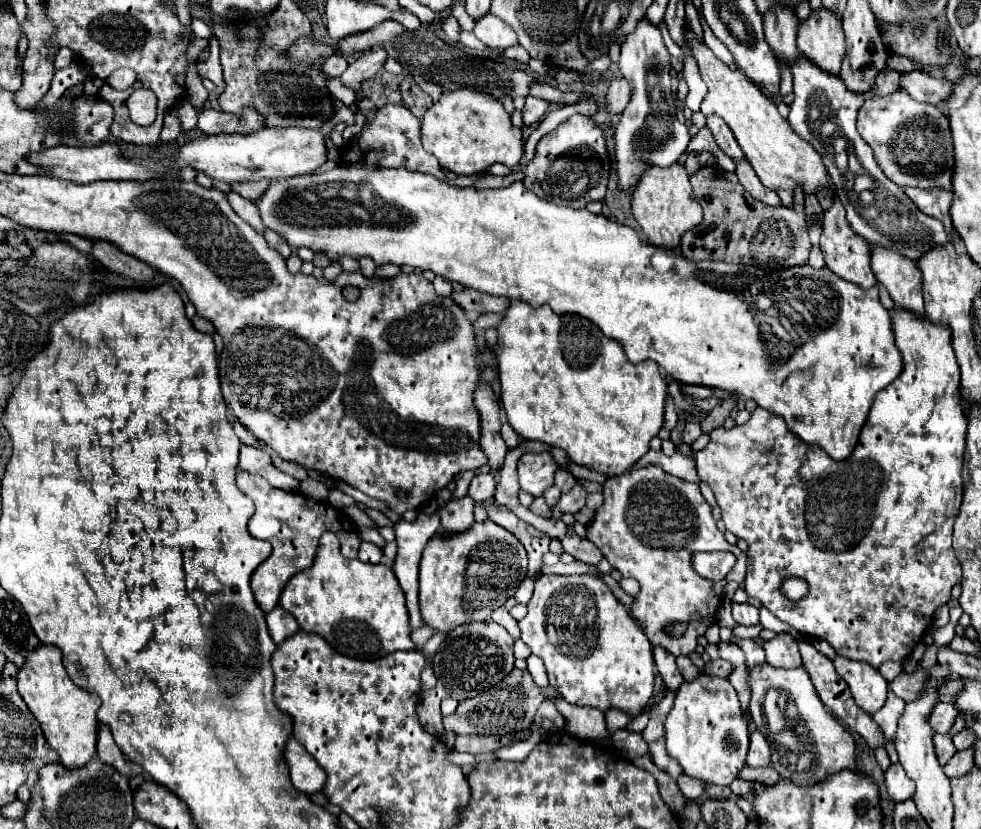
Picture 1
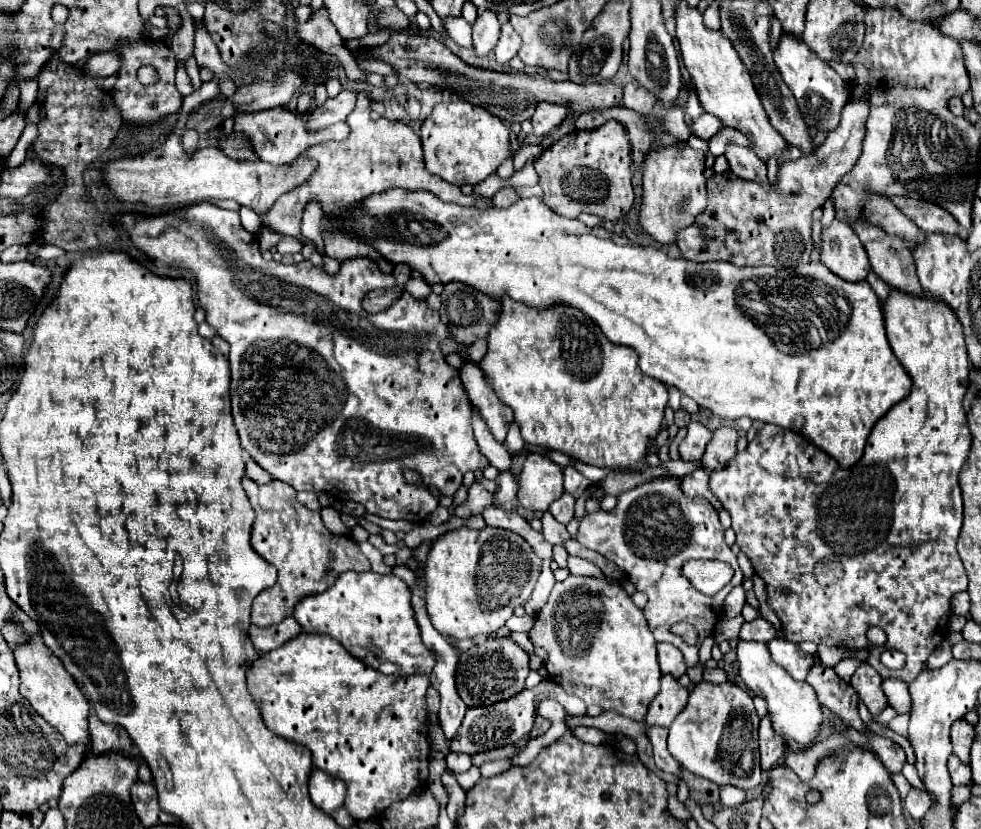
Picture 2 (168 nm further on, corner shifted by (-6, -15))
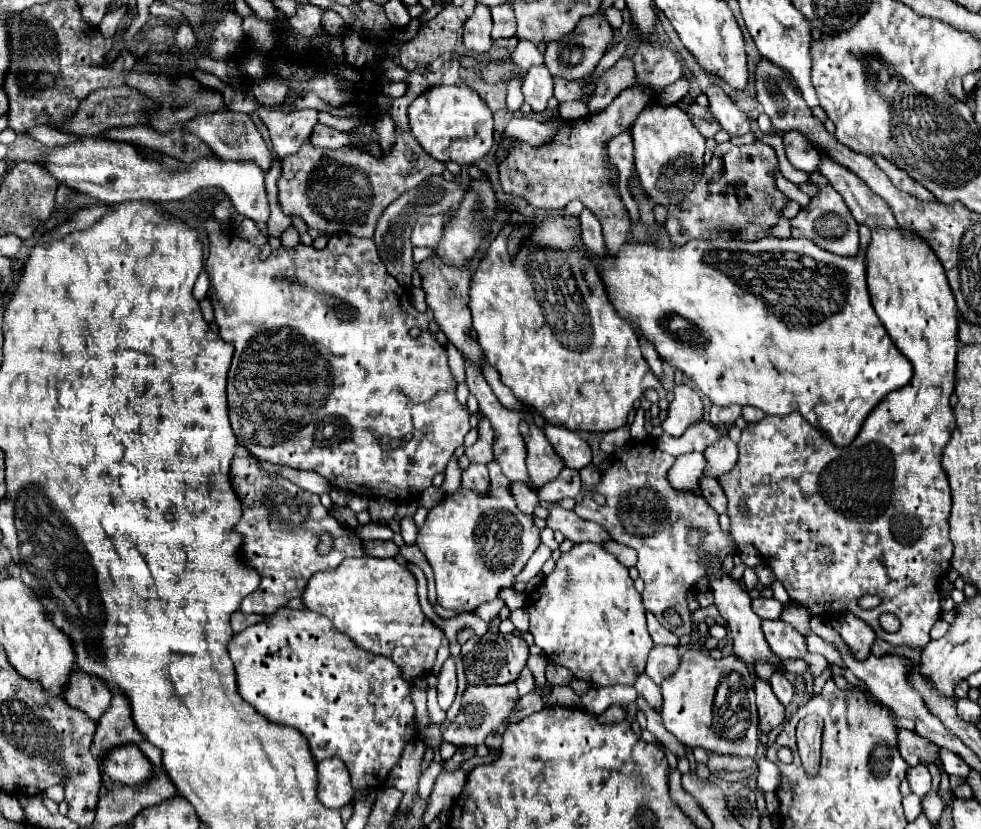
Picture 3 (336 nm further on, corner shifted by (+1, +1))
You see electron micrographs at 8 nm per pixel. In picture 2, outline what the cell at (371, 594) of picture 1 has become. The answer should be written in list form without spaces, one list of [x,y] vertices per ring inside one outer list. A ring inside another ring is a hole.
[[[344,572],[326,592],[300,600],[294,608],[294,618],[304,632],[332,636],[350,654],[382,674],[430,676],[436,664],[434,654],[422,644],[420,628],[414,620],[414,610],[410,608],[410,588],[394,574]]]

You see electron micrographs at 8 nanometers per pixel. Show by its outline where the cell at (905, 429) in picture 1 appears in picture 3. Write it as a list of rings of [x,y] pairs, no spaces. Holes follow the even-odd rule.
[[[877,228],[871,234],[871,244],[867,250],[867,286],[869,286],[869,294],[871,294],[871,304],[879,316],[879,320],[883,322],[885,330],[889,332],[893,344],[899,348],[899,352],[913,364],[913,378],[907,386],[903,386],[901,390],[893,390],[891,394],[887,394],[867,416],[861,432],[857,434],[857,438],[845,446],[845,448],[837,448],[835,444],[831,444],[827,440],[827,436],[823,436],[823,432],[811,428],[811,424],[807,424],[807,420],[803,420],[803,416],[799,416],[799,412],[793,412],[791,416],[765,416],[761,422],[751,422],[743,428],[741,432],[741,440],[739,440],[739,460],[737,464],[723,476],[719,476],[719,484],[729,500],[727,506],[727,514],[731,518],[731,536],[737,542],[737,546],[741,544],[751,544],[759,550],[763,562],[775,572],[777,580],[785,586],[789,600],[793,604],[803,604],[809,614],[813,616],[813,610],[847,610],[853,616],[859,616],[865,624],[869,624],[877,638],[889,642],[891,646],[907,646],[907,648],[923,648],[931,638],[929,638],[929,630],[933,628],[933,624],[941,618],[941,582],[945,578],[945,574],[951,568],[951,556],[953,556],[953,544],[949,540],[949,512],[951,512],[951,490],[949,490],[949,480],[945,470],[941,468],[941,456],[943,450],[953,434],[955,428],[955,414],[953,408],[949,404],[951,394],[953,394],[953,386],[955,386],[955,366],[957,366],[957,330],[959,330],[959,310],[955,308],[955,298],[951,296],[951,288],[947,284],[943,266],[939,264],[939,258],[935,256],[935,252],[931,252],[931,248],[927,248],[927,244],[923,244],[923,240],[919,240],[917,236],[911,236],[911,232],[901,232],[901,230],[883,230]],[[745,502],[747,512],[739,510],[739,504]],[[863,594],[875,594],[881,598],[881,604],[873,610],[861,610],[857,606],[857,598]],[[883,612],[891,612],[899,618],[901,628],[893,634],[887,634],[881,626],[879,626],[879,616]]]

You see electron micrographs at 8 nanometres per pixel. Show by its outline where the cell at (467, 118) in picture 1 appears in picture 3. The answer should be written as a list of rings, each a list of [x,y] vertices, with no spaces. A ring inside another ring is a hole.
[[[433,86],[413,100],[409,106],[411,134],[427,154],[441,162],[457,162],[461,166],[483,160],[493,146],[493,114],[479,94],[467,86]]]

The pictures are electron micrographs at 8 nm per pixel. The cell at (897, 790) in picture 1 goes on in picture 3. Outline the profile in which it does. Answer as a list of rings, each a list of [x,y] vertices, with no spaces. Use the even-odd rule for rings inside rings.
[[[923,764],[909,768],[907,780],[909,780],[911,792],[917,794],[919,798],[925,796],[925,794],[931,790],[931,774],[929,774],[929,770],[927,770]]]

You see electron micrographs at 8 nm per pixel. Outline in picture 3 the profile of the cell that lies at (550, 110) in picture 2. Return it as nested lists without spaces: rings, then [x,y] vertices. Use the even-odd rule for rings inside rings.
[[[545,66],[529,68],[529,74],[523,82],[523,96],[535,112],[543,112],[547,108],[547,102],[553,96],[553,78]]]

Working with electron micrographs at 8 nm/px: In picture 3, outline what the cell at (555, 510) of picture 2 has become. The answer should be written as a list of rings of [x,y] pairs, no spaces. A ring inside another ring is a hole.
[[[563,468],[561,474],[547,482],[543,488],[537,490],[539,500],[541,502],[557,502],[561,498],[575,498],[581,490],[581,482],[579,482],[579,472],[571,470],[571,468]]]

